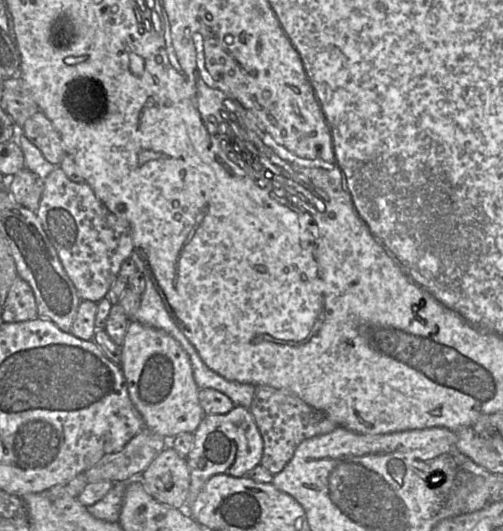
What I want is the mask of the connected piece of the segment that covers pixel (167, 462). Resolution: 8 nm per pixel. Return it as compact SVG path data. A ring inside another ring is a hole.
M169 445L142 473L143 486L159 502L174 508L188 507L190 473L186 458Z

